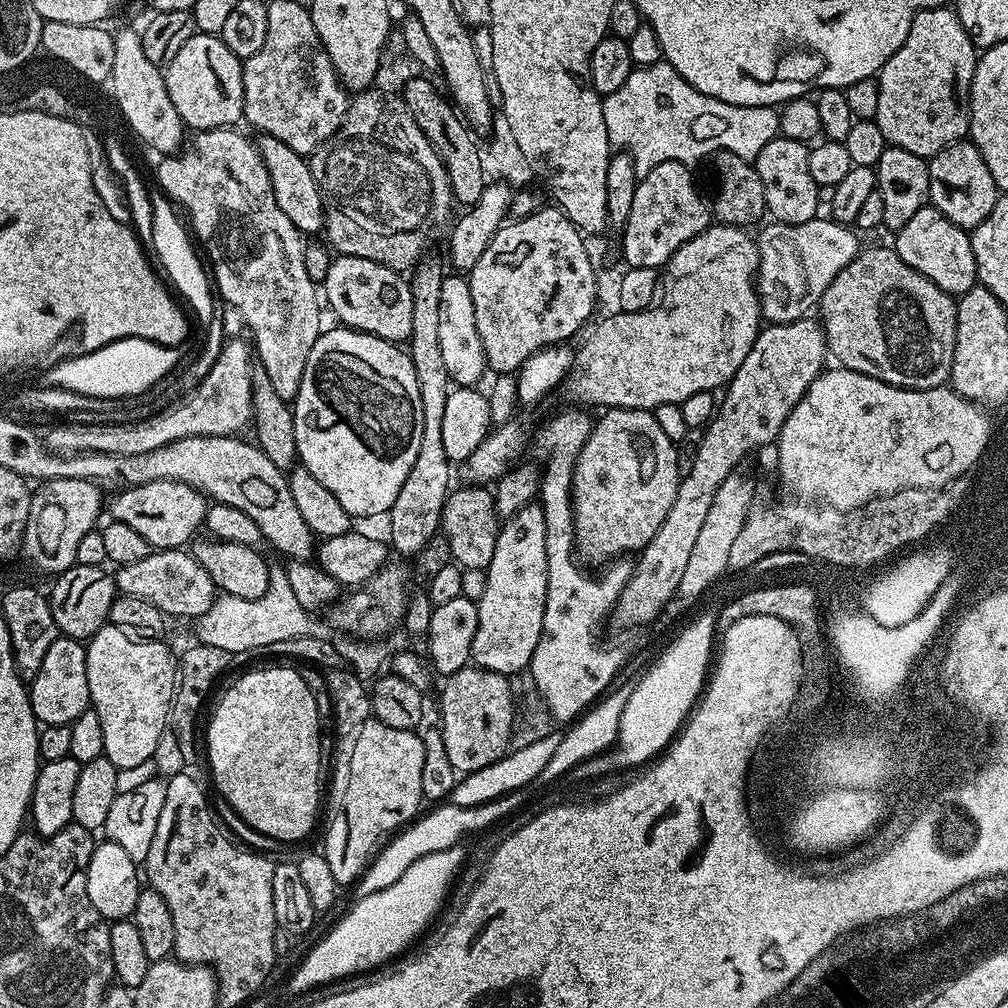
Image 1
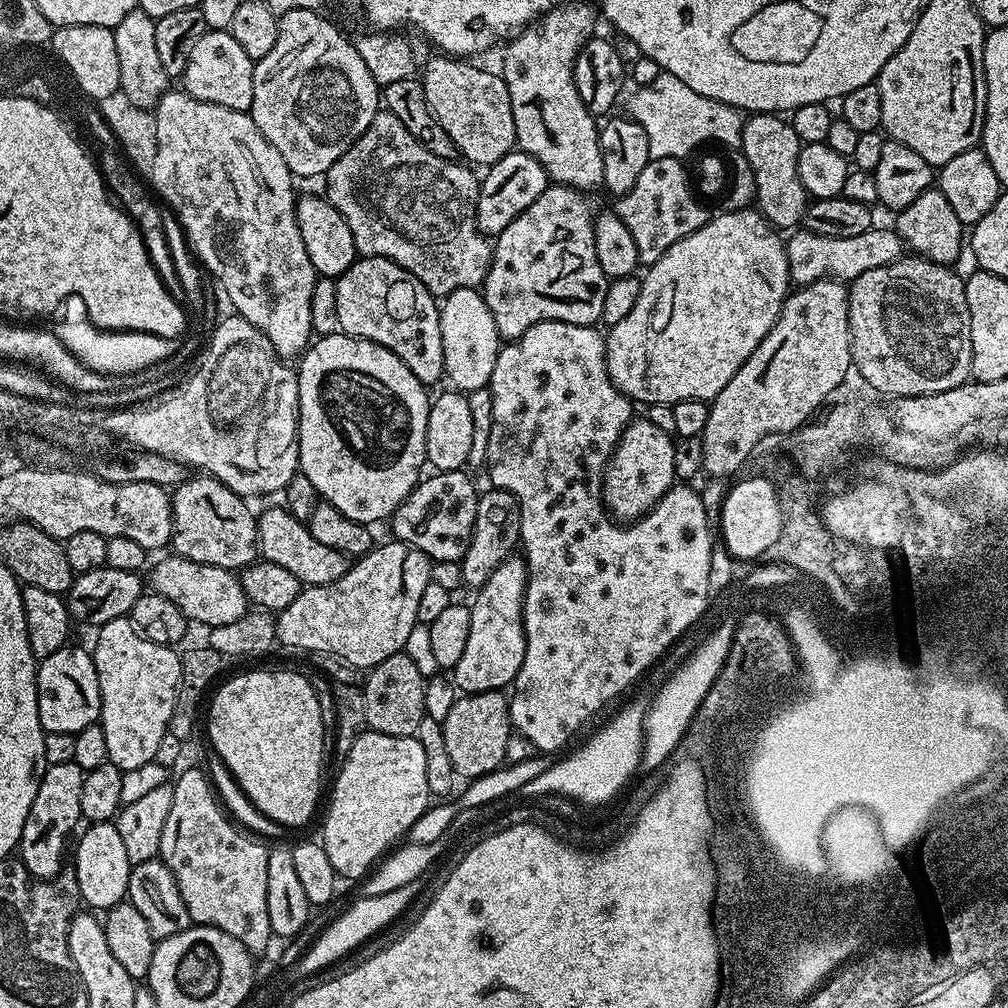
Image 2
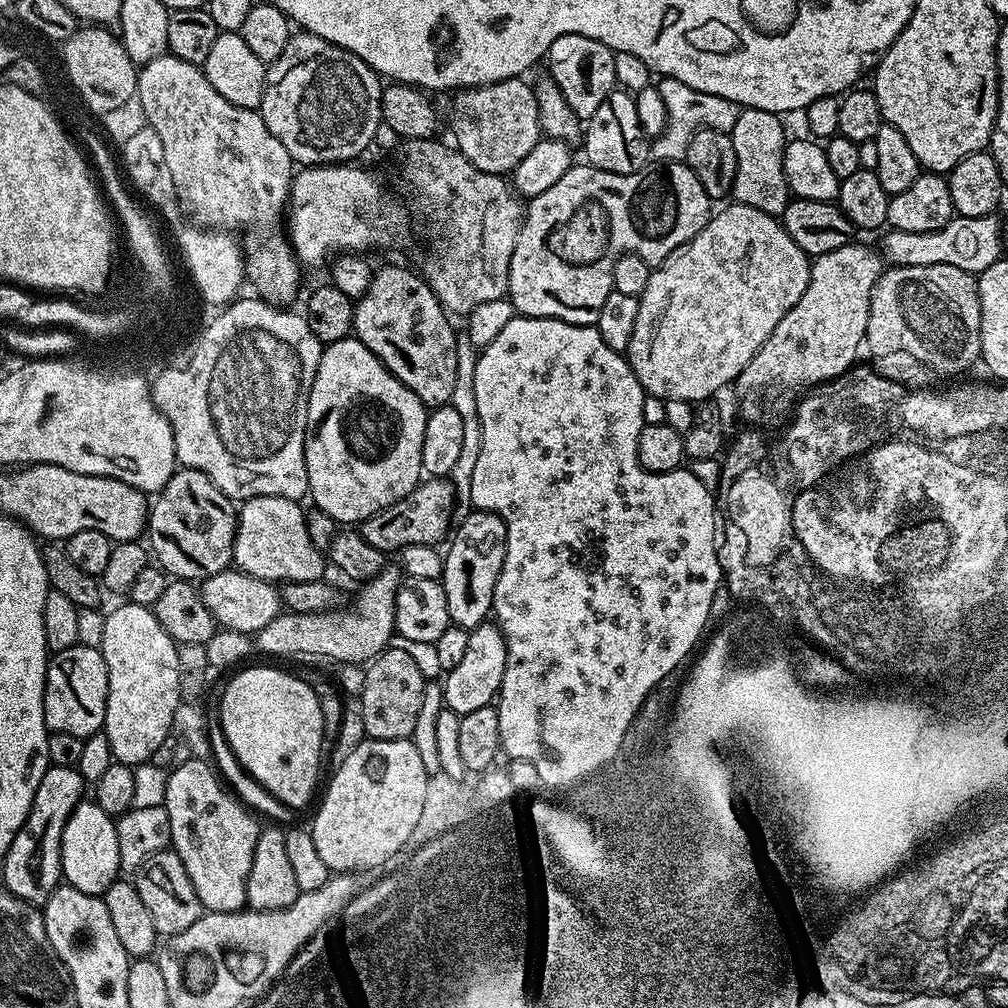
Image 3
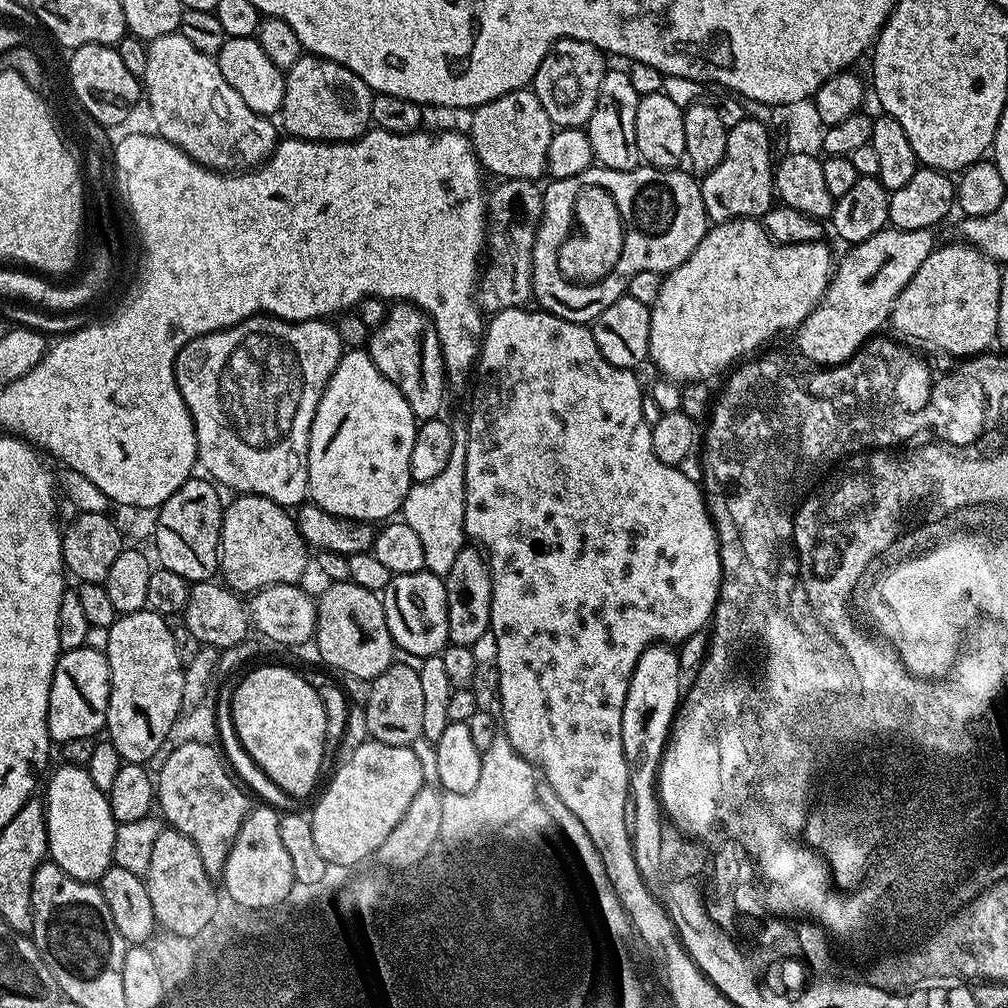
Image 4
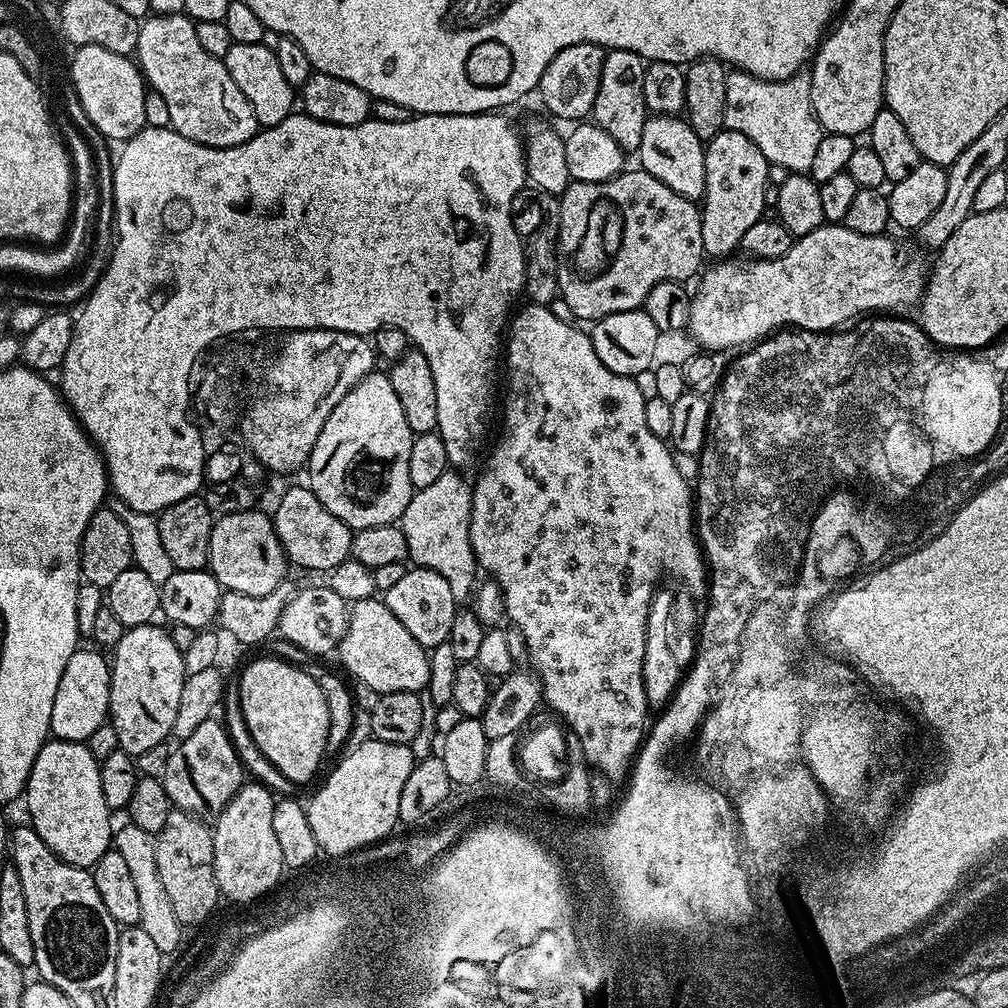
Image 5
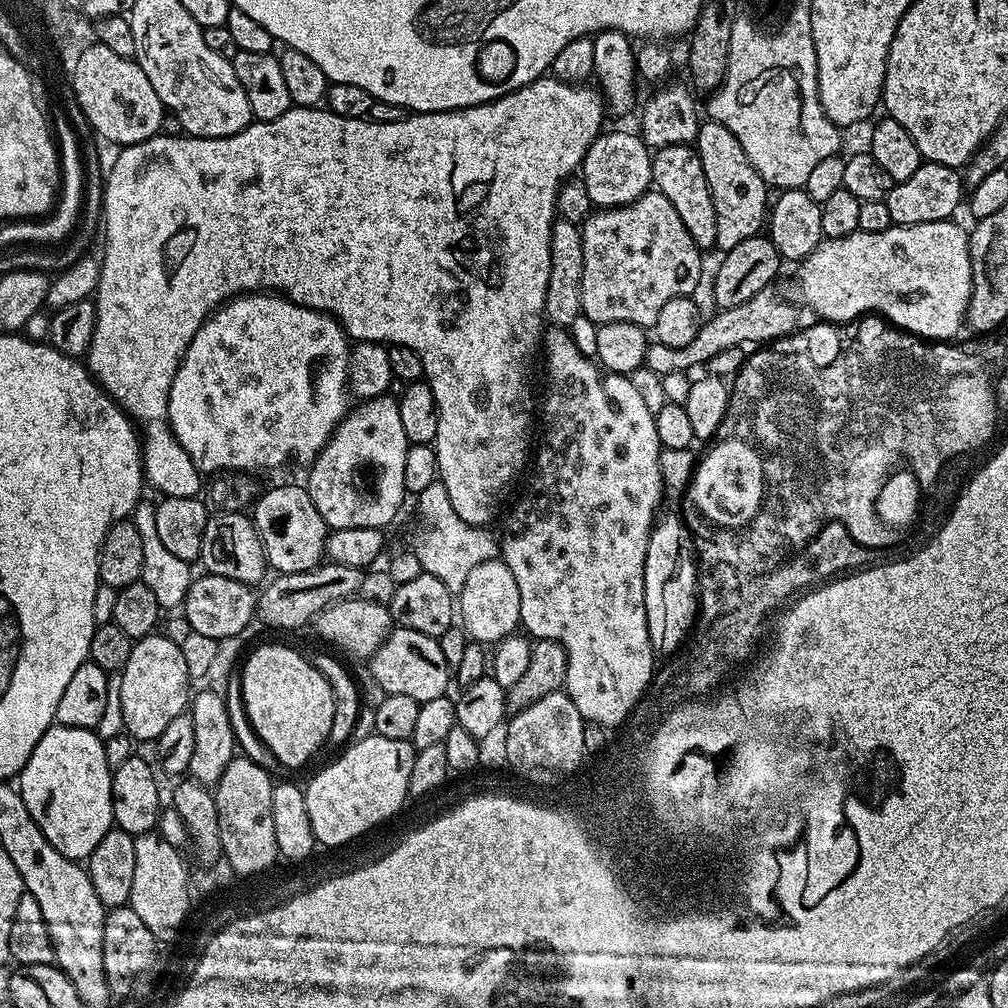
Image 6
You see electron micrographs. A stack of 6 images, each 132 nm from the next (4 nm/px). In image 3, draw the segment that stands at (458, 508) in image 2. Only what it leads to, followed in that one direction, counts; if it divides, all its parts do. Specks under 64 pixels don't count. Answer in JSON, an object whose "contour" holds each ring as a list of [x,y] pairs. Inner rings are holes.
{"contour":[[[428,478],[417,484],[413,492],[406,494],[406,498],[361,520],[358,531],[362,538],[366,538],[366,542],[370,542],[370,546],[378,546],[378,550],[386,554],[399,553],[401,548],[414,544],[436,546],[444,535],[444,539],[449,535],[454,524],[452,507],[457,507],[457,504],[456,490],[447,479]]]}

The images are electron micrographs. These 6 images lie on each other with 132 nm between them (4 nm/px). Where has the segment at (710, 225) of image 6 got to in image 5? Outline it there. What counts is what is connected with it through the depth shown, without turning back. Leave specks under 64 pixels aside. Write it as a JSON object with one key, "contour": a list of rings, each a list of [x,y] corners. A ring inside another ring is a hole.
{"contour":[[[649,115],[646,126],[642,126],[642,142],[638,153],[639,167],[658,178],[658,182],[670,186],[674,194],[696,202],[704,195],[705,147],[705,141],[700,140],[698,134],[694,134],[687,119],[680,116]]]}

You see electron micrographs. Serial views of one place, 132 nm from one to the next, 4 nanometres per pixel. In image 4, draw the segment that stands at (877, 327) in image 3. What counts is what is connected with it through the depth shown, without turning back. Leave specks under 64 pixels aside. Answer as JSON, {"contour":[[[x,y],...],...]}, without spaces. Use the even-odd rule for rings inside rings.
{"contour":[[[971,244],[933,247],[918,274],[906,282],[892,307],[890,328],[901,341],[917,340],[928,348],[949,352],[955,358],[987,353],[996,344],[1001,265]]]}

